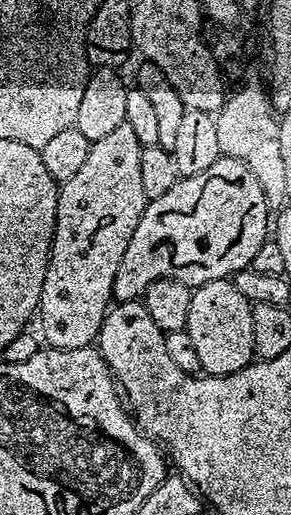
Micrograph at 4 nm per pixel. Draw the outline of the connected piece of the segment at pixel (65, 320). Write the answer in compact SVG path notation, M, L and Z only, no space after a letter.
M127 124L114 127L103 139L92 142L87 151L87 159L71 175L71 179L60 182L59 188L55 193L55 220L53 222L53 246L49 252L49 262L47 263L47 275L43 279L43 291L41 292L41 301L37 305L39 321L41 317L41 333L45 336L44 344L50 349L88 349L101 336L101 324L106 313L111 308L113 301L113 284L115 283L115 271L119 271L119 263L123 259L123 251L127 243L131 243L131 235L135 235L135 227L139 227L139 219L143 215L147 204L143 195L143 183L139 172L139 155L141 154L142 145L139 139L135 139L135 131Z

